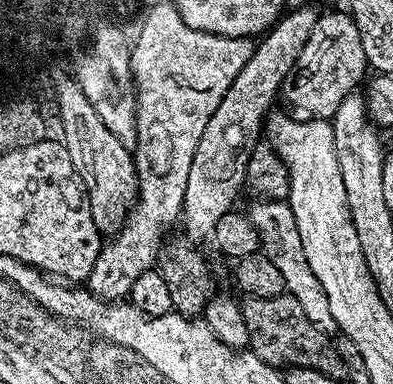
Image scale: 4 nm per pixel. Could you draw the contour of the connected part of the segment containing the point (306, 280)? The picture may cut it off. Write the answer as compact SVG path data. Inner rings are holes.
M259 199L256 205L249 209L249 216L253 227L257 227L261 251L273 264L277 271L281 271L281 279L286 292L291 294L297 303L301 303L301 311L313 327L321 332L331 335L336 332L333 311L329 311L329 298L325 296L325 287L321 287L317 275L313 275L313 267L309 267L309 259L305 259L305 247L301 247L301 231L297 231L297 219L293 219L293 211L286 200L273 201L270 199Z

